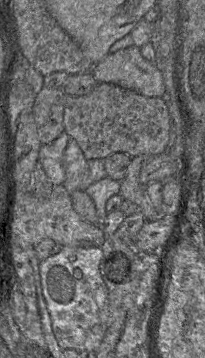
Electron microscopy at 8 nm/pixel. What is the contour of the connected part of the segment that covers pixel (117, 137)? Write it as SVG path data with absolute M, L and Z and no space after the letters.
M98 83L88 95L66 95L63 124L64 132L78 143L87 159L105 159L116 152L123 152L130 157L159 155L166 151L170 137L170 115L162 97L146 97L111 83Z

